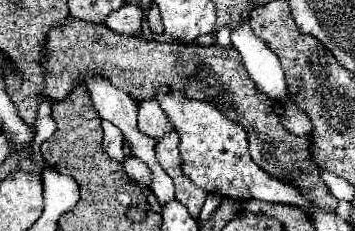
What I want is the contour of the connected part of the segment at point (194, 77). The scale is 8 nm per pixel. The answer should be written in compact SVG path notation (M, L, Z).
M67 17L65 25L47 35L45 53L49 55L45 61L45 69L49 71L43 91L45 97L61 101L77 85L83 85L85 77L95 71L105 73L113 85L129 93L135 101L153 99L161 85L169 85L173 91L183 91L193 99L215 105L229 119L241 123L249 133L249 151L253 161L271 177L287 179L285 183L295 185L313 205L321 209L337 207L337 199L331 197L329 187L319 175L317 163L309 155L309 137L297 137L281 125L283 103L273 101L255 89L241 63L241 55L233 47L223 49L221 45L203 47L191 43L171 45L147 41L143 37L113 33L107 25Z

